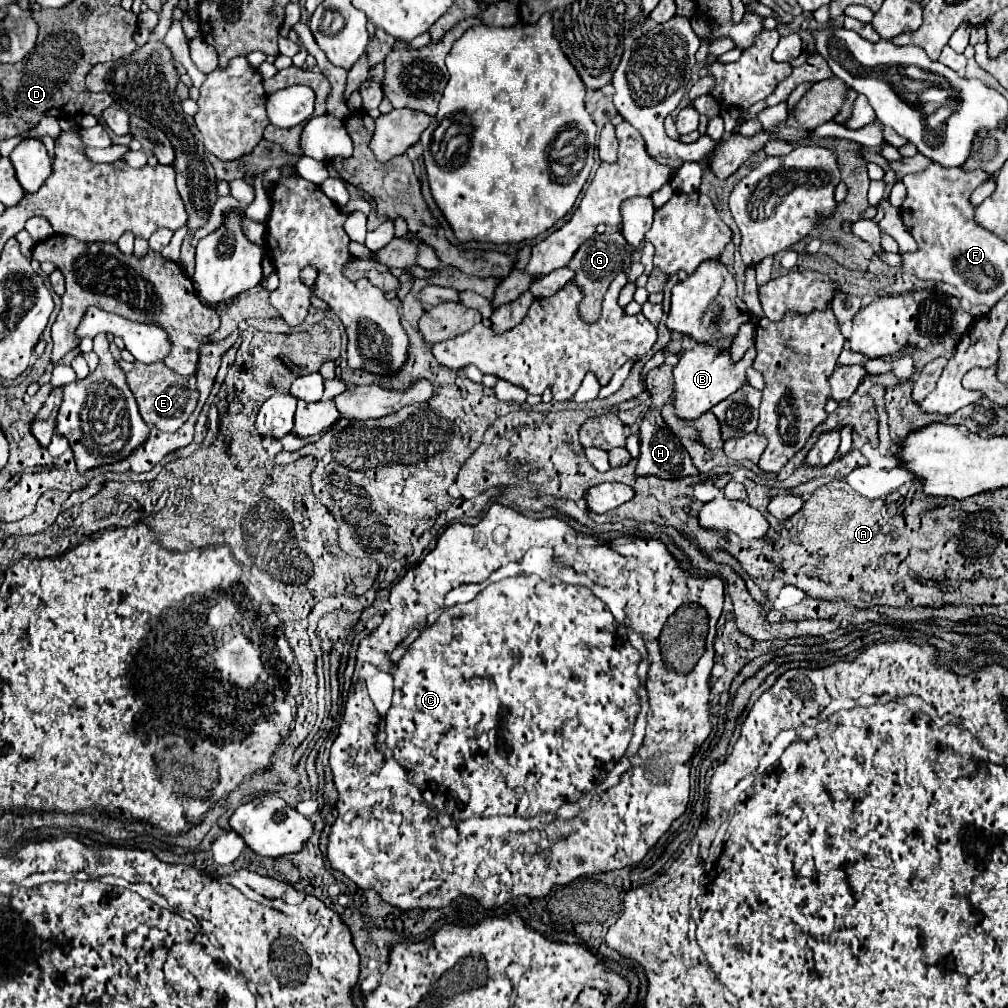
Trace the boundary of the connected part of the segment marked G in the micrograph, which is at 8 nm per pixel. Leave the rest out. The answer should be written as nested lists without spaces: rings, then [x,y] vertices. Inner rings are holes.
[[[622,232],[594,234],[594,238],[586,240],[582,244],[582,248],[578,248],[578,252],[570,260],[568,268],[576,272],[576,278],[572,282],[578,284],[582,288],[582,292],[584,292],[582,306],[586,306],[586,312],[582,312],[580,316],[586,322],[594,322],[594,320],[600,318],[602,300],[604,300],[604,294],[606,294],[610,282],[614,280],[614,276],[618,276],[618,272],[628,272],[630,270],[634,252],[636,252],[636,248],[630,248],[630,244],[626,244],[626,238],[622,236]],[[580,274],[582,274],[582,278],[580,278]]]

